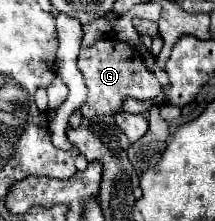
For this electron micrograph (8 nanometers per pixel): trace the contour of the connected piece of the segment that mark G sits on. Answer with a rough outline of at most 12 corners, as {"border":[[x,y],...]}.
{"border":[[102,39],[80,49],[82,117],[116,115],[162,91],[136,49]]}

